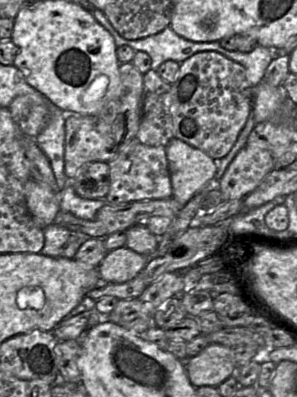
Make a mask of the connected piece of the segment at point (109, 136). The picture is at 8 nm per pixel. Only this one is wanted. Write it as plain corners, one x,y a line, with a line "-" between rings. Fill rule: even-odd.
130,63
119,65
121,93
111,100
99,114
68,115
65,122
64,160
65,174
73,180
84,165
114,159
125,146
136,138
143,109
143,75

